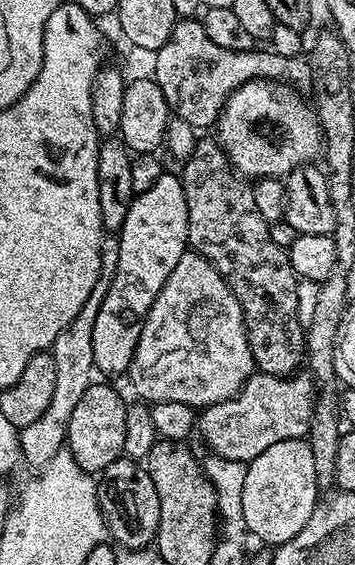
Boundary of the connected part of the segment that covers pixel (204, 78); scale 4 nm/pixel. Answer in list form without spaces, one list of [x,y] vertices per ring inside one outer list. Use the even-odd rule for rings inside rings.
[[[178,18],[167,45],[152,56],[151,77],[163,89],[167,105],[174,116],[177,115],[189,127],[212,128],[221,117],[225,102],[240,87],[253,79],[264,79],[277,84],[292,85],[301,89],[311,79],[311,63],[305,57],[279,57],[272,49],[232,51],[215,45],[211,37],[196,19]]]

